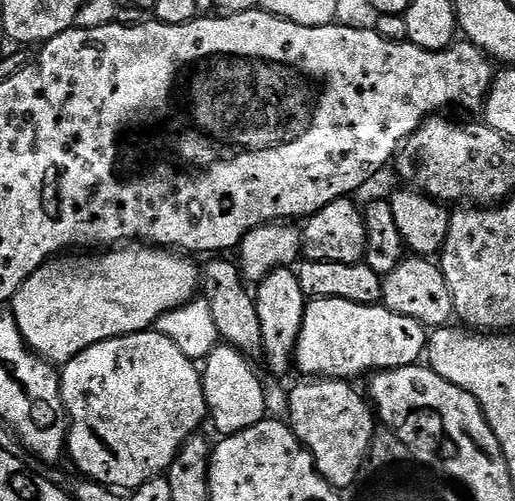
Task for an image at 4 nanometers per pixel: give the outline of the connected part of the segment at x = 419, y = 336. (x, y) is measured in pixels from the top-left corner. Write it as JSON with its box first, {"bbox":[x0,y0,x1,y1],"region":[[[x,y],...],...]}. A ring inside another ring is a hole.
{"bbox":[295,299,427,381],"region":[[[309,299],[305,304],[303,325],[299,329],[295,367],[305,377],[357,381],[360,375],[420,364],[426,351],[427,329],[411,317],[403,317],[383,305],[363,305],[342,299]]]}

